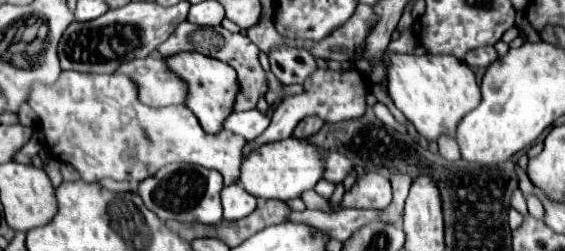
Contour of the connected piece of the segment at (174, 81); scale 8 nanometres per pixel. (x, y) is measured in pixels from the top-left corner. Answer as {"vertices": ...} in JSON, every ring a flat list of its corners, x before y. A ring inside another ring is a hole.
{"vertices":[[148,55,144,59,132,59,124,63,116,73,132,77,140,87,142,103,150,107,184,105,188,95,188,83,178,79,158,55]]}

